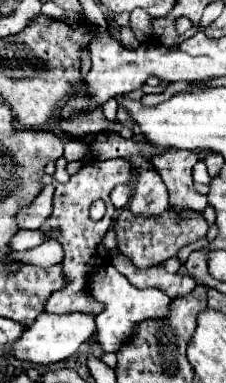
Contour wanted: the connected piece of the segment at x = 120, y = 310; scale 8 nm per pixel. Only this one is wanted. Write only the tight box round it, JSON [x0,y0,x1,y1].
[90,265,170,353]

